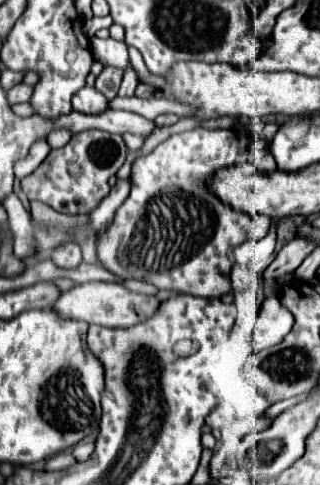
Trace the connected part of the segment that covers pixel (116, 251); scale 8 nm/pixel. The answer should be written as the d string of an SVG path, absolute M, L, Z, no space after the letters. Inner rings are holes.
M197 127L193 131L185 131L179 135L171 135L167 141L159 143L149 155L137 159L131 171L131 193L117 209L115 217L97 235L97 261L103 269L111 271L119 279L139 279L149 281L157 289L165 291L181 291L199 297L221 297L231 291L229 271L231 271L231 251L253 239L265 237L269 219L251 217L247 213L239 213L227 205L223 205L209 189L207 177L211 177L217 169L257 161L267 151L265 143L257 141L257 155L243 147L237 135L229 129L203 129Z

